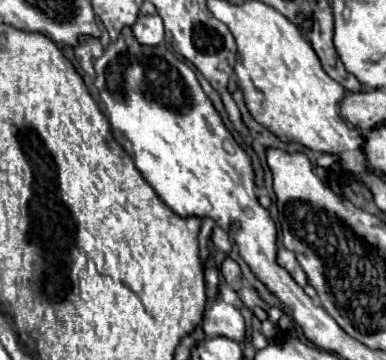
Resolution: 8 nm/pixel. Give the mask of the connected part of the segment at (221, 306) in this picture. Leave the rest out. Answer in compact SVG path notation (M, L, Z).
M224 300L212 302L212 306L204 312L202 328L210 338L224 336L236 342L244 342L246 338L246 326L240 310L232 304L226 304Z

